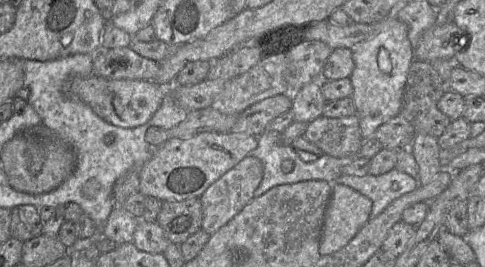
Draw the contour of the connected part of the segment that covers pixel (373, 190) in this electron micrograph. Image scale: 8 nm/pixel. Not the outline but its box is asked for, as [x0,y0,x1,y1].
[335,168,418,218]

